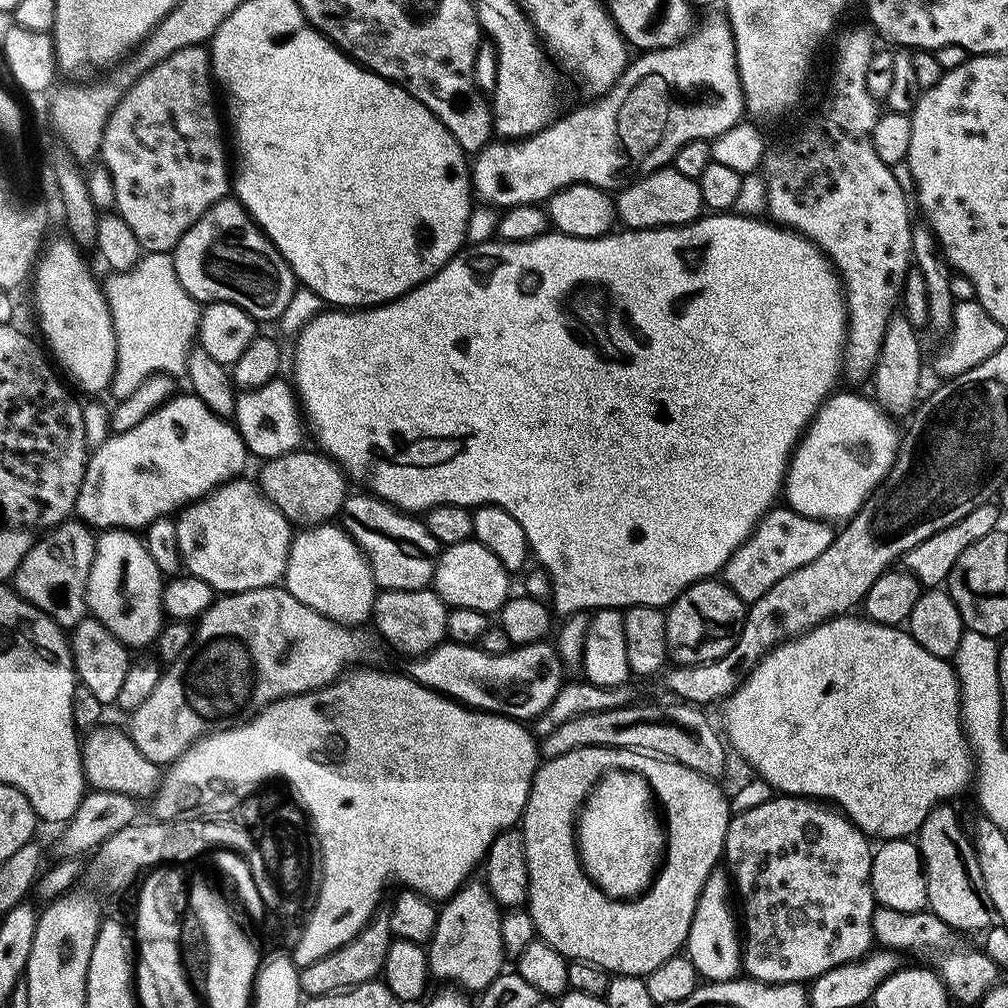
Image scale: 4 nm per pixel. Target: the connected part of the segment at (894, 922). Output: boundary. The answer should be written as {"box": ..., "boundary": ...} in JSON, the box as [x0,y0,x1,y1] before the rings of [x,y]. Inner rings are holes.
{"box":[872,906,998,1005],"boundary":[[[879,906],[872,915],[872,939],[881,949],[905,954],[921,952],[933,960],[934,970],[940,981],[948,988],[948,995],[960,1004],[979,1005],[983,996],[998,983],[998,969],[994,962],[979,947],[963,948],[954,942],[955,933],[951,926],[931,910],[903,912]],[[936,963],[936,964],[935,964]]]}

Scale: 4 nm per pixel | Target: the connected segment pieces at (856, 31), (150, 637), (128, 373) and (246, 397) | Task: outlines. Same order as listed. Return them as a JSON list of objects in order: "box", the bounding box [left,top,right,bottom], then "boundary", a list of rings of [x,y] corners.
[{"box":[762,27,914,381],"boundary":[[[871,27],[848,28],[844,33],[841,31],[835,37],[836,57],[832,60],[832,73],[828,76],[828,93],[824,96],[824,101],[820,104],[820,109],[789,138],[785,144],[780,144],[777,148],[769,147],[764,153],[762,163],[762,175],[765,180],[766,190],[768,191],[767,215],[781,228],[791,228],[799,236],[806,237],[810,242],[817,244],[824,255],[828,257],[832,267],[839,276],[841,285],[844,289],[844,306],[848,309],[848,334],[844,345],[844,362],[842,372],[845,377],[849,376],[852,380],[866,381],[873,375],[876,360],[879,358],[880,347],[883,342],[883,334],[886,332],[887,323],[893,312],[897,311],[898,301],[904,291],[904,279],[908,273],[910,265],[913,263],[911,250],[911,230],[914,225],[913,218],[908,217],[908,200],[904,197],[904,188],[900,185],[900,180],[895,176],[893,169],[884,164],[882,158],[878,156],[872,141],[874,128],[878,117],[878,101],[872,97],[870,90],[866,90],[866,69],[870,66],[870,58],[874,51],[872,36],[874,32]]]},{"box":[87,528,166,647],"boundary":[[[110,528],[101,531],[96,536],[96,549],[94,550],[94,562],[90,566],[90,578],[87,586],[87,609],[91,615],[104,626],[125,647],[148,647],[159,636],[164,625],[163,590],[166,583],[165,577],[160,575],[158,566],[154,566],[154,558],[146,550],[143,539],[135,531],[127,528]]]},{"box":[105,252,201,400],"boundary":[[[151,252],[145,253],[141,260],[139,260],[135,266],[130,269],[130,271],[126,272],[115,272],[109,275],[109,279],[105,279],[105,296],[108,300],[108,309],[111,312],[112,325],[115,330],[115,338],[116,338],[116,371],[112,375],[111,382],[109,384],[109,395],[112,398],[117,400],[125,400],[142,384],[146,377],[152,375],[169,375],[173,378],[183,377],[187,373],[188,368],[188,356],[194,346],[196,335],[199,329],[199,320],[201,307],[199,303],[193,299],[193,297],[189,294],[188,291],[182,286],[180,281],[178,280],[176,267],[173,266],[172,256],[169,253],[163,252]]]},{"box":[234,378,306,462],"boundary":[[[284,378],[266,382],[266,386],[237,391],[234,423],[249,453],[253,457],[261,456],[264,462],[299,449],[305,443],[304,436],[306,440],[306,420],[296,389]]]}]

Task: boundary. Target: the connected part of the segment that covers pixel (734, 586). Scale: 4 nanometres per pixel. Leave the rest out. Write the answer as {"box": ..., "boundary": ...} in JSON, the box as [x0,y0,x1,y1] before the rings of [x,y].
{"box":[722,506,834,605],"boundary":[[[787,506],[773,507],[756,523],[756,529],[730,554],[730,558],[724,563],[722,579],[725,584],[742,598],[745,605],[753,604],[774,582],[782,582],[786,574],[794,574],[806,562],[814,562],[826,546],[830,546],[834,528],[829,521],[815,520],[809,516],[803,516]]]}

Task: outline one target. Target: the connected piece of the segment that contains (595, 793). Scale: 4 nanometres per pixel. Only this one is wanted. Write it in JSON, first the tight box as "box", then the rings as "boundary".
{"box":[576,772,667,899],"boundary":[[[605,772],[577,813],[576,843],[584,872],[607,896],[635,899],[645,892],[663,863],[667,844],[656,798],[646,780],[637,772]]]}

